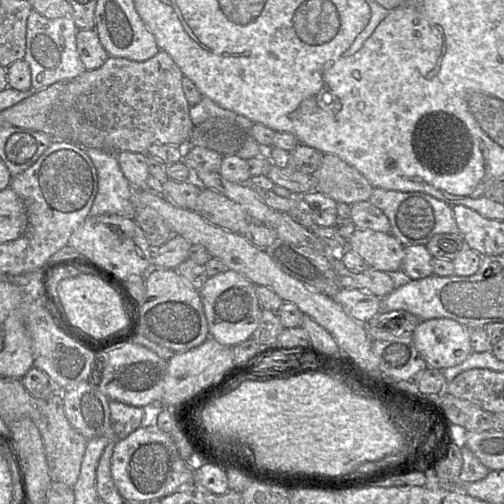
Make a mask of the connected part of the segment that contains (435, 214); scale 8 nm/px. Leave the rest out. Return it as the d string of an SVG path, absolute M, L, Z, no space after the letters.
M374 188L368 201L387 216L391 226L390 233L404 247L414 245L425 246L436 234L460 235L452 207L428 194Z

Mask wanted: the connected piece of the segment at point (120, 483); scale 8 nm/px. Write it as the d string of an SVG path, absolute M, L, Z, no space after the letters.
M156 425L139 427L114 447L111 458L113 482L124 501L159 500L193 482L193 462L184 461L170 435Z

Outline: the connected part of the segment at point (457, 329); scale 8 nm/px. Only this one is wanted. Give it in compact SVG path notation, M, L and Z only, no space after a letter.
M452 319L420 321L412 336L416 350L430 368L454 367L473 352L467 328Z

